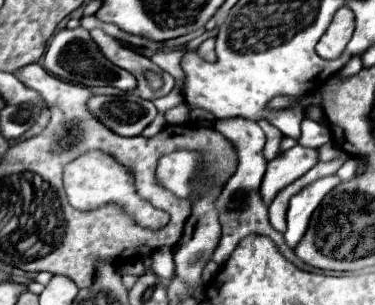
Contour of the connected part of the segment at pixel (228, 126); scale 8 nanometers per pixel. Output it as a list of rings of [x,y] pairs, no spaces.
[[[232,117],[232,119],[224,119],[222,121],[222,127],[216,127],[224,137],[228,137],[232,141],[232,145],[236,147],[238,151],[238,169],[236,173],[230,177],[230,181],[224,185],[222,193],[218,195],[216,199],[216,209],[218,209],[218,215],[220,215],[220,225],[222,225],[222,237],[213,253],[212,260],[216,262],[219,267],[222,267],[228,261],[228,257],[232,255],[232,251],[236,249],[236,245],[248,237],[248,235],[264,235],[264,237],[270,237],[274,241],[274,245],[280,249],[280,253],[290,261],[294,263],[298,269],[304,269],[304,271],[312,271],[308,265],[304,265],[290,247],[286,247],[284,243],[284,235],[274,231],[272,225],[268,223],[268,209],[264,207],[264,203],[260,201],[260,183],[262,183],[262,177],[264,177],[264,171],[266,171],[266,157],[264,157],[264,131],[260,129],[260,125],[256,121],[250,121],[250,119],[244,119],[244,117]]]

